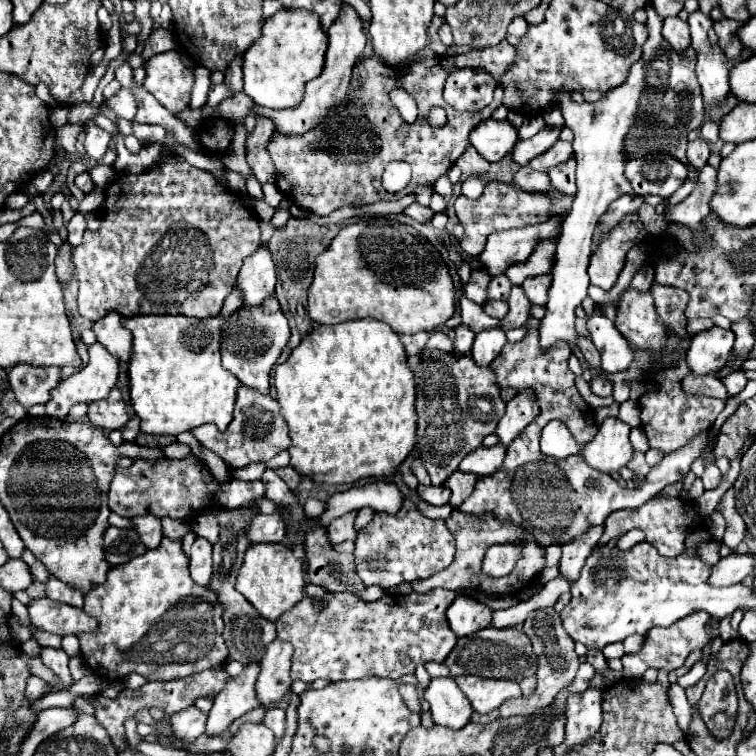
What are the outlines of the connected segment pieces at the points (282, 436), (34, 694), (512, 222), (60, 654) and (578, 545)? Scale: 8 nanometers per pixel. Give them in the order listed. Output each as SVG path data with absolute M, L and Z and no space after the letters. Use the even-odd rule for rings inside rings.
M239 387L237 403L235 403L235 417L227 431L219 431L217 427L197 427L191 431L193 437L209 451L217 453L227 467L241 469L249 463L267 463L277 453L289 447L289 427L279 413L279 403L271 395L263 395L249 387Z
M29 677L26 685L25 696L31 700L41 697L45 692L45 687L47 687L47 683L43 683L37 677Z
M491 181L491 183L485 185L483 195L479 199L475 199L475 201L465 199L463 195L457 197L455 209L457 209L459 223L465 229L459 245L467 255L477 257L477 255L481 255L481 251L485 247L485 241L487 241L487 237L491 233L547 221L549 219L549 209L551 209L551 199L547 195L543 195L543 193L529 193L529 191L523 191L519 187L511 187L511 185Z
M43 647L41 649L41 659L43 663L59 677L61 681L61 689L69 689L73 685L73 679L71 679L71 673L69 673L69 657L65 651L61 649L51 649L51 647Z
M591 525L581 537L575 537L563 543L563 557L561 557L561 573L575 583L579 579L579 571L585 565L585 559L591 555L593 547L599 543L603 535L603 525Z

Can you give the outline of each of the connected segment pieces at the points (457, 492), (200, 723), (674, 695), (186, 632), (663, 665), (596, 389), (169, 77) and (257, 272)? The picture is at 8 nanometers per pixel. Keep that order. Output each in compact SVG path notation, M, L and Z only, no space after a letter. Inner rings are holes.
M455 471L455 473L447 479L447 483L445 483L445 485L453 491L449 505L457 509L457 507L459 507L459 505L461 505L461 503L471 495L471 493L473 493L477 479L479 479L479 475L475 475L475 473Z
M191 705L189 709L183 709L175 715L169 717L173 729L175 729L175 735L187 745L187 743L193 743L199 735L205 733L205 723L207 723L207 715L201 713L195 705Z
M671 685L669 687L669 701L671 701L673 711L677 715L677 721L679 721L681 731L687 733L689 723L691 723L691 705L689 705L689 701L685 697L685 689L679 687L679 685Z
M163 537L157 549L147 549L141 557L111 567L107 581L95 585L85 595L83 611L99 619L99 629L87 635L79 635L81 655L91 667L91 671L109 681L121 681L129 673L139 673L151 681L171 681L179 677L189 677L205 669L221 667L227 659L227 647L221 637L223 633L223 605L219 597L209 587L197 585L189 575L189 559L181 549L181 541L171 541Z
M699 611L695 615L687 615L687 619L679 619L671 627L653 627L645 635L645 643L637 653L627 653L625 657L621 658L623 677L626 679L641 679L643 673L651 667L653 669L665 669L667 673L671 673L671 671L679 669L685 663L685 659L691 651L703 649L717 635L719 635L719 619L715 619L715 617L711 617L703 611ZM709 621L713 621L711 629L707 629ZM626 667L629 667L629 669Z
M595 377L595 379L591 379L589 387L591 387L593 395L597 395L597 397L609 397L609 395L613 393L613 387L611 387L611 383L609 383L607 379L601 379L601 377Z
M177 51L153 55L145 61L145 89L173 115L189 107L193 89L193 69L185 67Z
M263 245L251 257L245 259L239 271L237 287L245 295L243 305L253 307L253 305L263 303L267 295L275 293L275 281L277 277L275 277L275 265L271 259L271 251Z

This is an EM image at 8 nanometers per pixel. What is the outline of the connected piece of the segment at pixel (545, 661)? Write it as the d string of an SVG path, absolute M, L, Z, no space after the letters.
M553 607L547 609L535 609L527 615L525 623L523 623L523 631L529 635L535 653L539 655L539 669L537 669L537 689L533 695L529 697L517 697L517 699L509 699L507 703L503 703L499 707L501 717L513 717L513 715L531 715L547 705L553 703L555 695L565 689L567 685L571 685L581 661L579 655L575 653L575 641L565 633L563 625L561 625L561 617Z

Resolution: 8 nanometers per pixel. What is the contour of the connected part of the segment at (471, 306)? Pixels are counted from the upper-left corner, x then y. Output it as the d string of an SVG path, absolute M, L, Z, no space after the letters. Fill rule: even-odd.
M463 291L459 301L459 310L462 323L467 325L476 334L499 326L499 319L489 317L484 312L483 307L467 299Z

